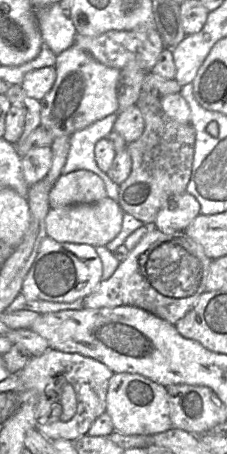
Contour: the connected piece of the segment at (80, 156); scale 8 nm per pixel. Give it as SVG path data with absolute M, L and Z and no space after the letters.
M111 114L90 126L75 132L70 137L70 149L62 174L69 174L77 170L88 170L95 173L104 183L107 197L118 200L119 185L114 183L108 175L97 165L95 159L95 145L113 131L117 114Z

